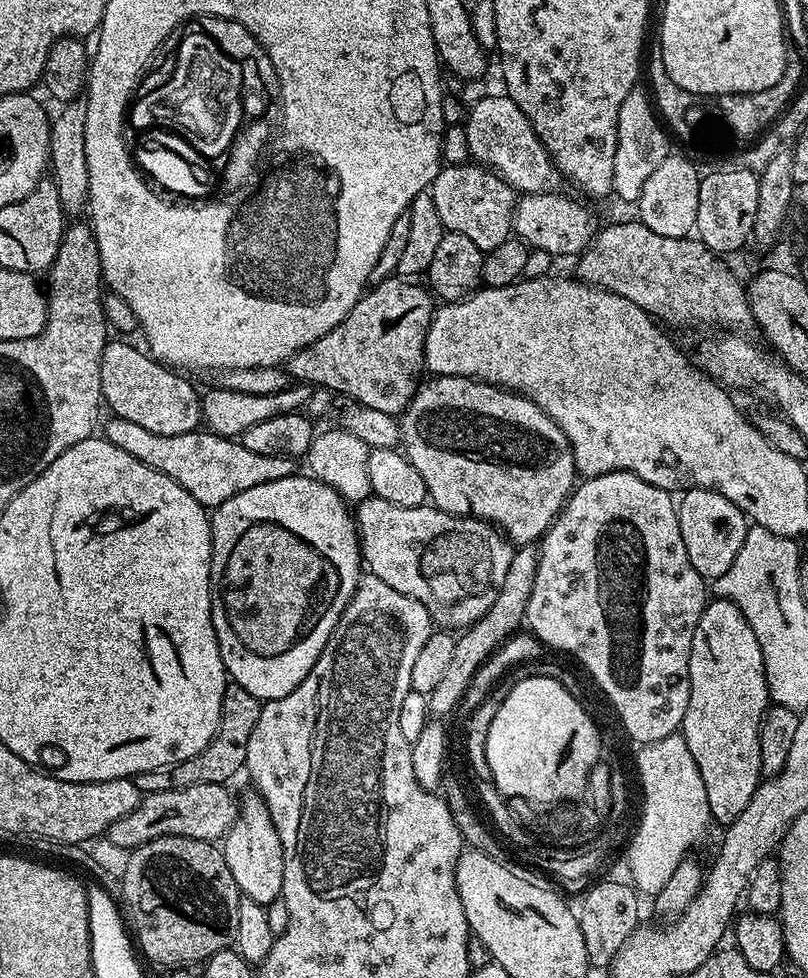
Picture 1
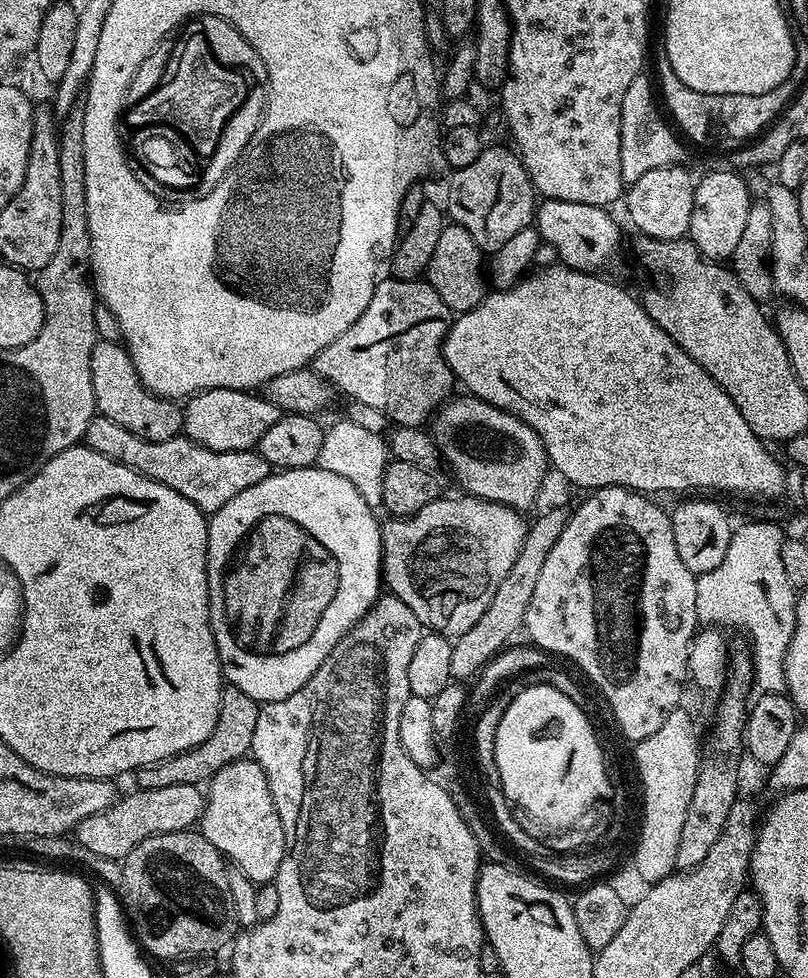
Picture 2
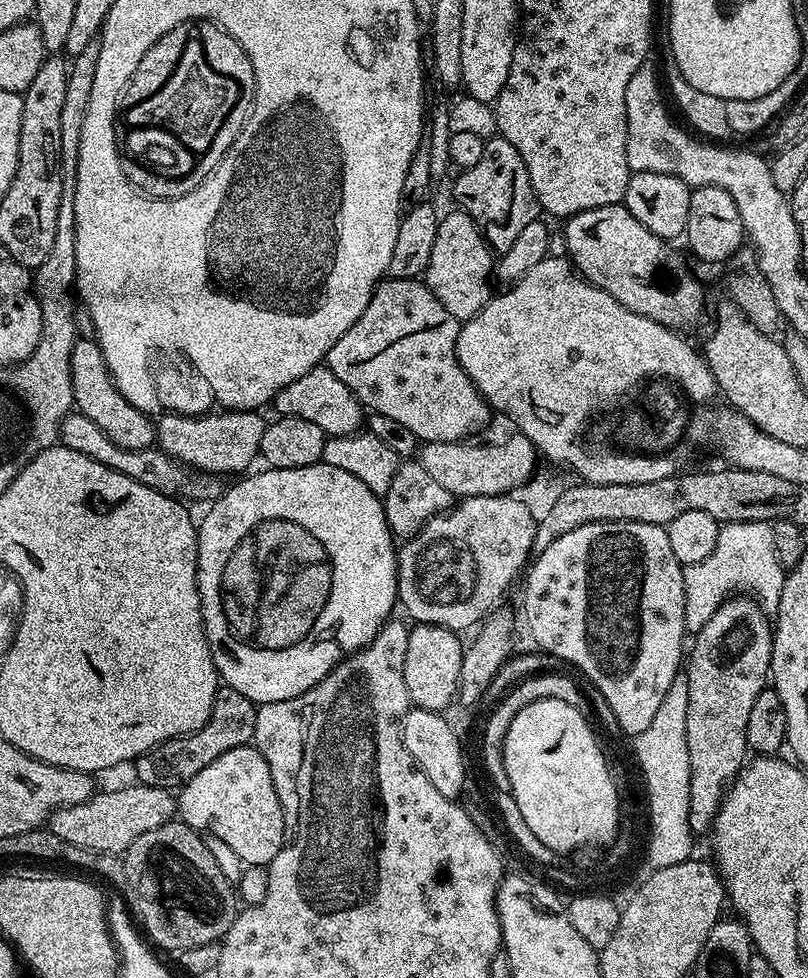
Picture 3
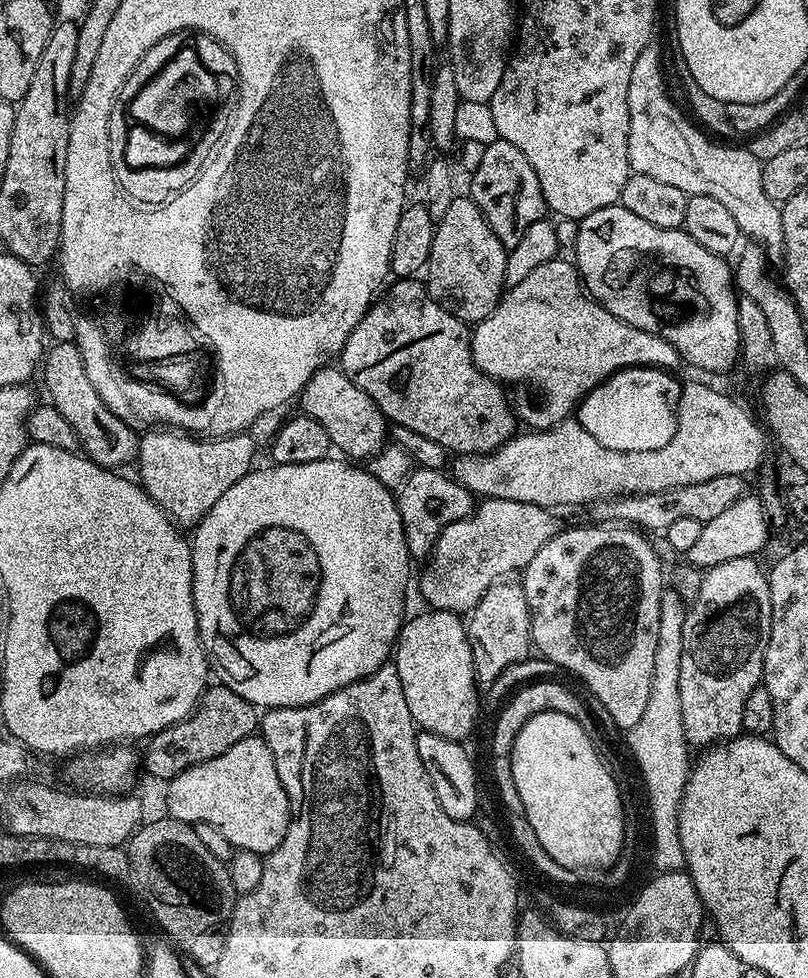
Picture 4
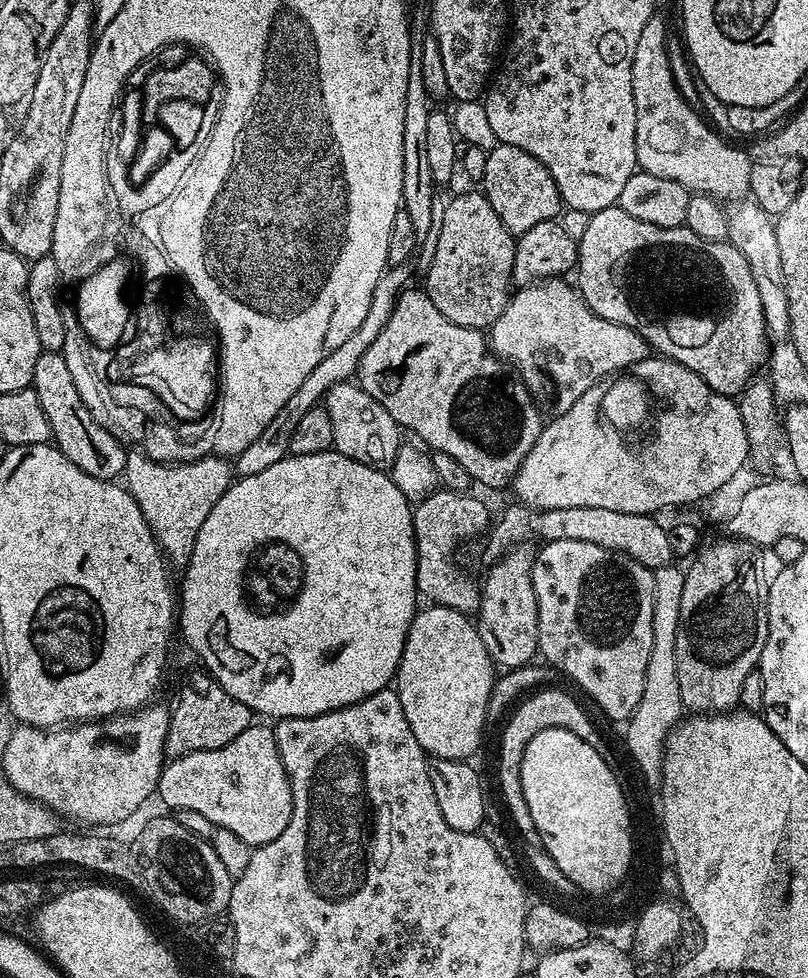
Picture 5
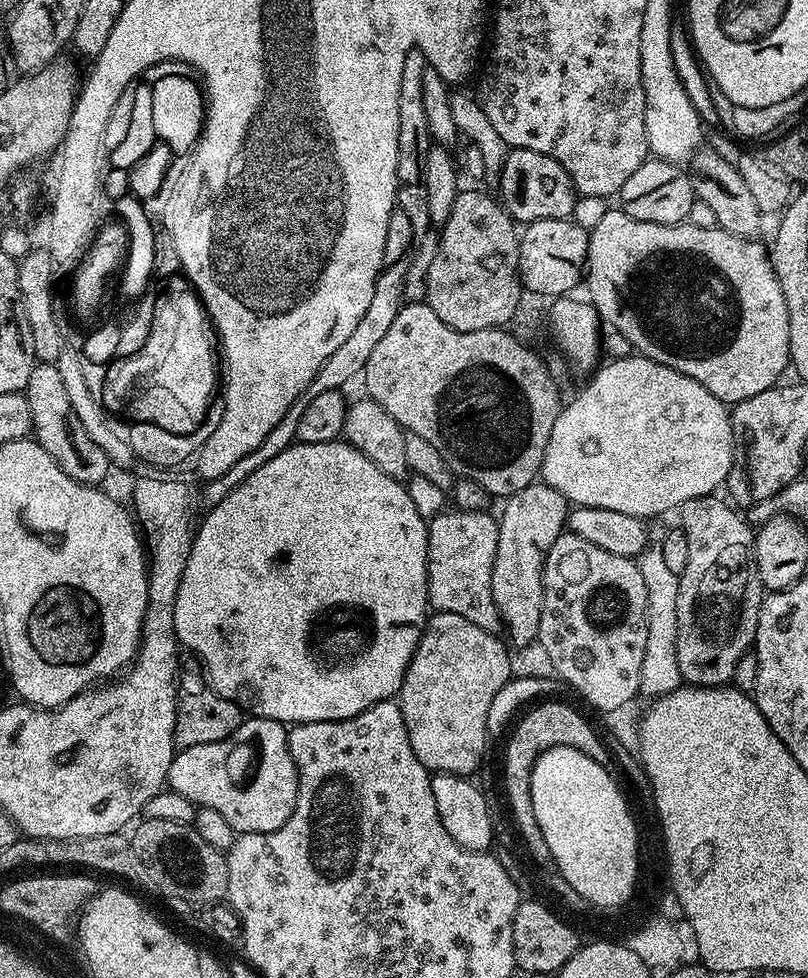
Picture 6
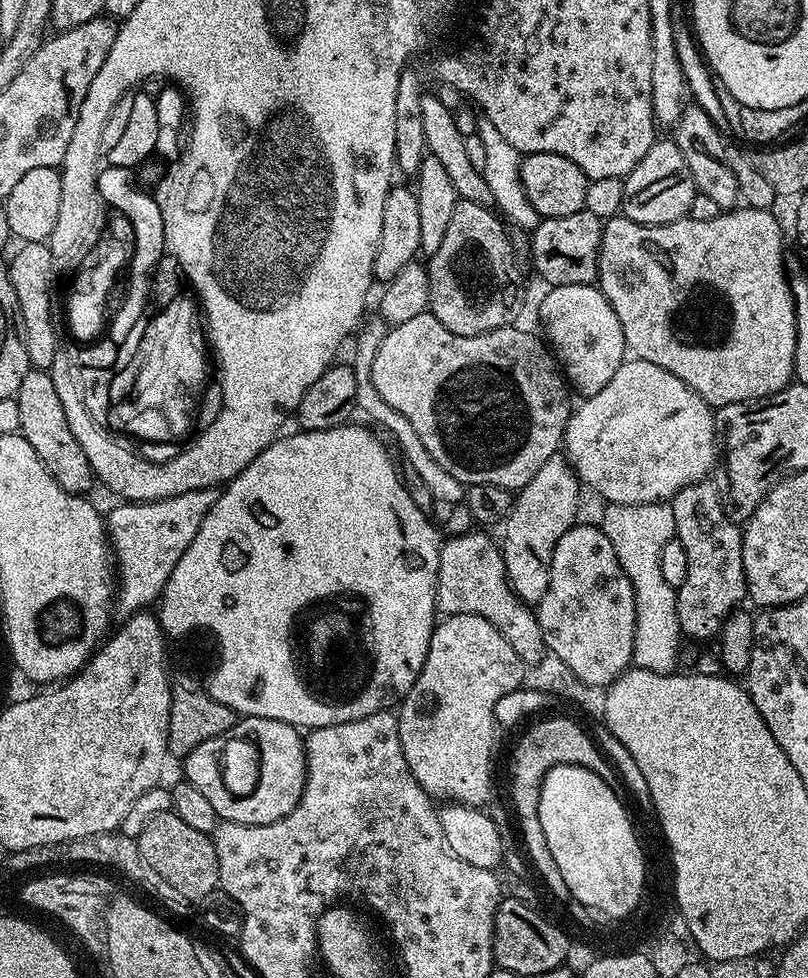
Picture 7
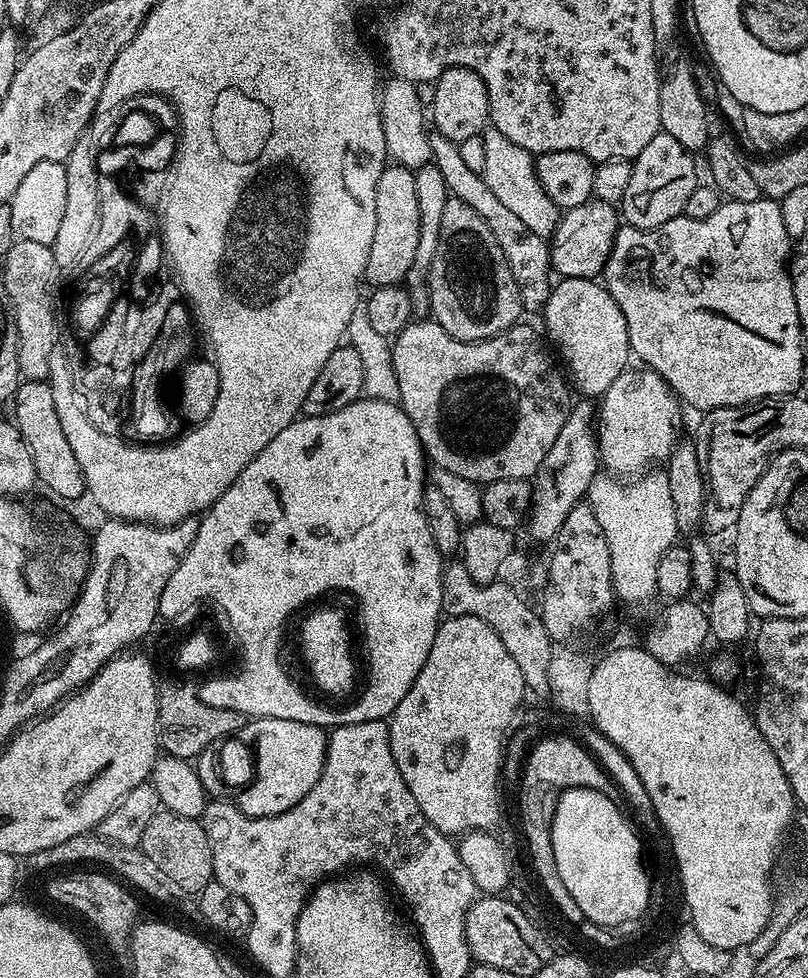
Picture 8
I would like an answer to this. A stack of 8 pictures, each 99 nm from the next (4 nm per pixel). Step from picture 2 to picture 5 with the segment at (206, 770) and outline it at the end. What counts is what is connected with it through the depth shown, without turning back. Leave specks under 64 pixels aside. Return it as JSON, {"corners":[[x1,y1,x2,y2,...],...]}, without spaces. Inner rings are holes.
{"corners":[[199,671,189,674,188,681,180,688,180,697,177,698,176,705,171,705,172,717,168,723,164,743,165,757,185,756,198,750,218,750,234,742,234,738,238,738,242,730,251,728,254,723,252,709,238,702,238,698,227,692,207,671]]}

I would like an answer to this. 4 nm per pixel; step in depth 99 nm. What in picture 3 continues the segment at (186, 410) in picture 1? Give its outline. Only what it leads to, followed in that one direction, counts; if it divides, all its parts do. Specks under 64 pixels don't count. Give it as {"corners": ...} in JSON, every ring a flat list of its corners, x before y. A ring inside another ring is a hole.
{"corners":[[77,339,76,345,68,359,70,379,72,381,72,402,75,411,81,412,98,426,110,438,110,442,118,442,126,450,142,450,156,444,156,425,153,417,147,412,135,408,133,401,120,393,112,375,108,373,106,362,102,358,102,350,95,339]]}

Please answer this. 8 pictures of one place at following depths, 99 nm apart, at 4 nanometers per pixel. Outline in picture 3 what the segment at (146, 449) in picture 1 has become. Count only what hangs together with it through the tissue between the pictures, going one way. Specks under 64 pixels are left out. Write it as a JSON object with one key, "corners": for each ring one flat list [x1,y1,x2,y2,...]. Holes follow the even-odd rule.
{"corners":[[71,411,60,424,59,443,70,450,78,450,78,454,86,454,86,458,94,458,94,462,102,462,102,466,110,466,110,470,118,470,118,474,126,474,126,478,134,478,134,482,142,482,142,486,150,486,162,494,181,501,205,500,211,502,220,497,222,480,210,472,197,472,181,464,158,446,143,448,142,450,126,450,118,446,118,442,110,442,110,438,94,422,90,422,84,414]]}

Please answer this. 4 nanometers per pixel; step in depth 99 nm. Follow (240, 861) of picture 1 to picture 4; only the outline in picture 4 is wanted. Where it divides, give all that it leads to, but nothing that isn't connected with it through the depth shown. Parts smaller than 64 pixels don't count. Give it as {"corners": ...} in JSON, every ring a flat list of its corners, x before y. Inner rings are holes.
{"corners":[[253,734,242,738,242,742,234,742,226,754,218,754,218,758,210,758,206,762,198,762,173,780,167,781,164,792,164,804,168,807,167,815,184,824,205,824,214,826,230,842,233,849,242,852,259,852,267,854,275,850,286,838,288,823,292,817,292,806,282,786,282,778,278,778,278,766,274,766,274,754,270,754,270,746,266,746,264,737]]}

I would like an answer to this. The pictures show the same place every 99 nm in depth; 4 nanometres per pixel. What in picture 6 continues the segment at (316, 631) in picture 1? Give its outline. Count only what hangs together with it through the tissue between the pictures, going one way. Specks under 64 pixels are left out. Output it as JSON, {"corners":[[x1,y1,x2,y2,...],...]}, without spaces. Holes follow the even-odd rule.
{"corners":[[343,439,330,442,293,442,278,458,270,458,266,466,254,470,222,502,207,509,204,521,199,521,192,538,190,558,186,558,186,570,182,570,182,582,178,586,178,598,174,601,174,630,176,639,198,657,206,679,212,689,222,698,239,704,245,713,252,716,265,716,279,720,285,726,295,726,306,722,326,722,327,720,345,720,362,714,370,706,383,700,391,700,397,695,404,681,408,664,428,623,430,605,428,602,428,526,414,508,407,487,401,481,390,478,366,454,362,454,353,444],[336,600,357,600,359,604,368,604,376,611,372,620,372,629,376,635,376,648,372,648,366,662,336,664,334,670,316,668,308,660,308,648,304,648,304,628,308,628,308,619,315,608,324,608,324,604,336,604]]}

